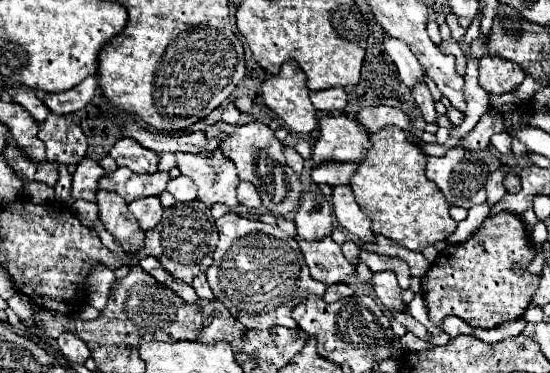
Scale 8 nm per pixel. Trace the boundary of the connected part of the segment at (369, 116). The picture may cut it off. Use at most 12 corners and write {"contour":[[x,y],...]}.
{"contour":[[365,107],[359,121],[369,133],[397,125],[409,135],[411,121],[401,109]]}

